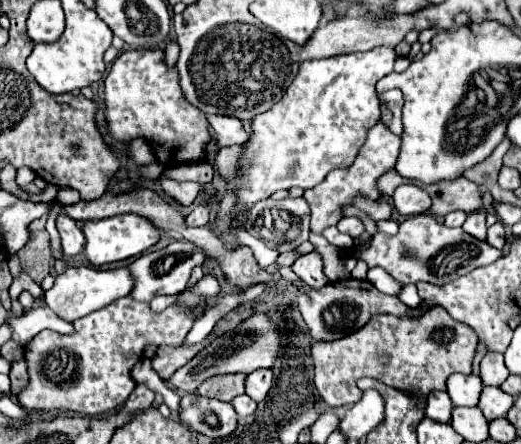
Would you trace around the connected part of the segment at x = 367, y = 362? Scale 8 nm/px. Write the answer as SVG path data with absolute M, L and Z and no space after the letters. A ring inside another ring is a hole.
M439 305L421 317L373 315L365 327L343 339L313 341L313 383L327 405L341 407L357 403L363 397L357 379L373 377L389 387L411 393L417 399L417 409L425 409L427 395L435 389L445 389L445 379L451 373L471 373L475 347L477 335L463 323L451 319Z

